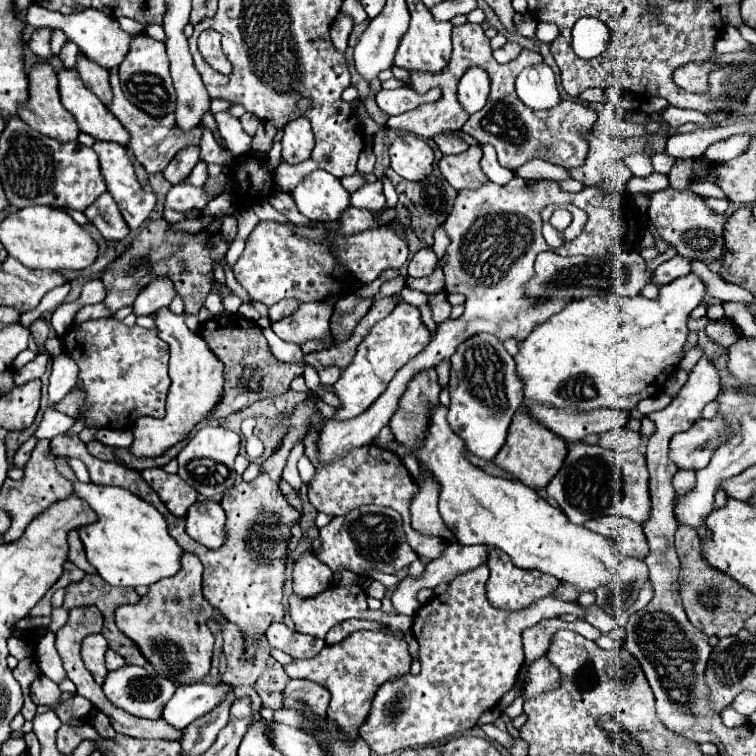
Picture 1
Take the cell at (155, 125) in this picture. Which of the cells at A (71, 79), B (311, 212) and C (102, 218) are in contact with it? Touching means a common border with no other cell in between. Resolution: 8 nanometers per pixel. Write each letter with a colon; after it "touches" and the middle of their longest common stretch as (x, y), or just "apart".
A: touches (121, 124)
B: apart
C: apart

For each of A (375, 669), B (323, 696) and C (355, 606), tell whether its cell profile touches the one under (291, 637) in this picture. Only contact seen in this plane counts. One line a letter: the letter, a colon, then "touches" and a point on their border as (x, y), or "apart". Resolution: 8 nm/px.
A: touches (310, 657)
B: apart
C: touches (309, 634)

